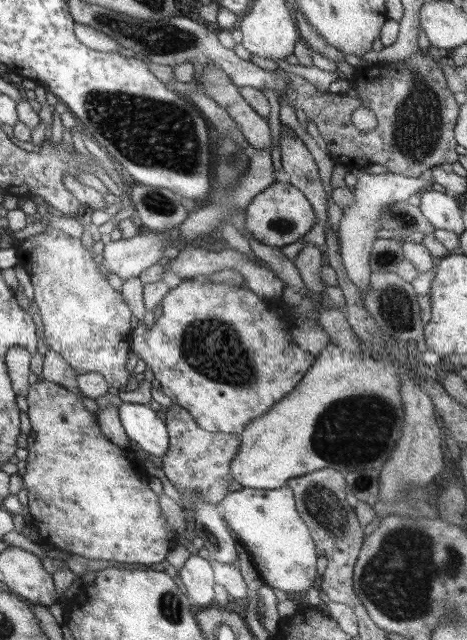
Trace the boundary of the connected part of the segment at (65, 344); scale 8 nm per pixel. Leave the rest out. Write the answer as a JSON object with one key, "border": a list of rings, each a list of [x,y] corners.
{"border":[[[50,229],[21,241],[18,247],[19,264],[30,277],[33,299],[40,313],[47,348],[55,350],[78,375],[98,372],[110,386],[124,386],[128,378],[124,362],[131,349],[131,309],[126,302],[122,302],[121,293],[114,292],[98,274],[90,254],[80,246],[80,239],[74,240],[63,231]]]}

